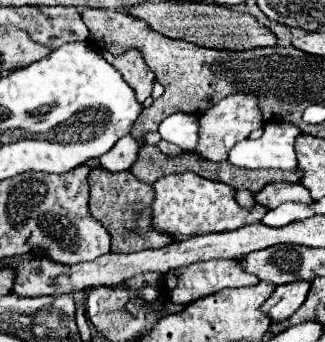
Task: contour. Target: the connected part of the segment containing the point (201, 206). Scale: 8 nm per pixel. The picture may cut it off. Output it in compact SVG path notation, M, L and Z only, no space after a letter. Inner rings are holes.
M184 172L174 176L164 176L152 184L154 200L152 200L152 224L154 230L168 234L174 240L186 240L200 234L212 232L230 232L238 230L240 226L256 224L268 212L266 206L254 204L252 208L244 208L234 200L234 188L222 182L206 180L198 174Z

